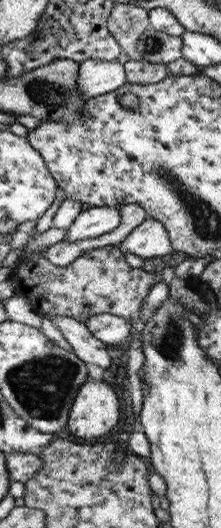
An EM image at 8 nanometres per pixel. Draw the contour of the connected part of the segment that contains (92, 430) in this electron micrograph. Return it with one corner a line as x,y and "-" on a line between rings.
88,378
79,388
72,403
68,433
77,439
97,439
107,435
120,421
119,399
105,383

